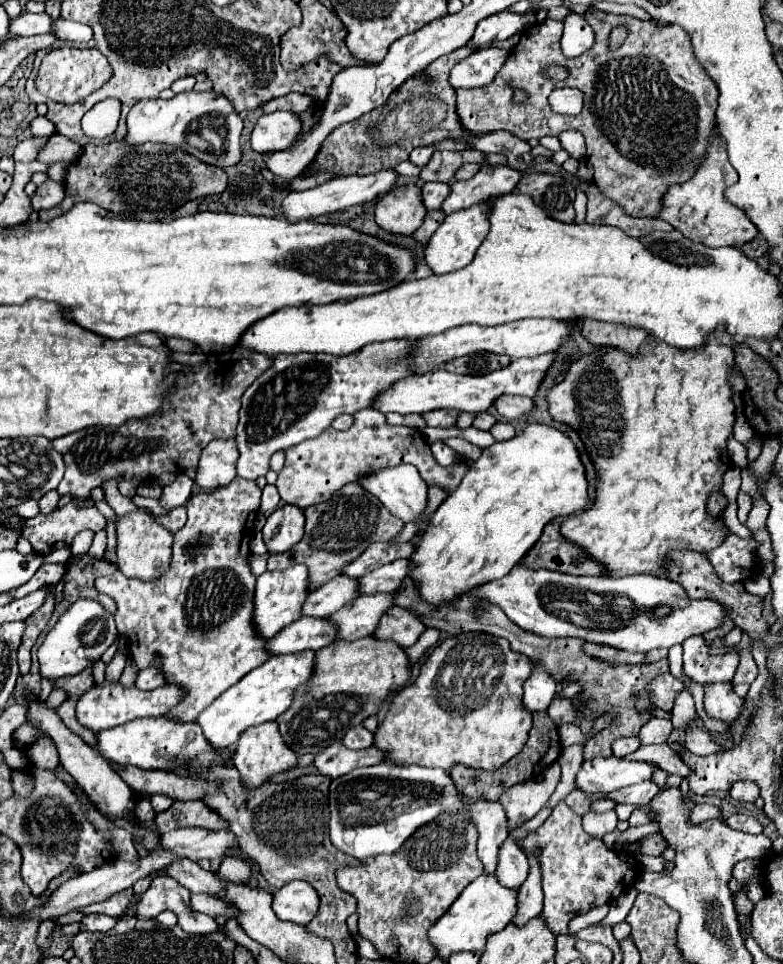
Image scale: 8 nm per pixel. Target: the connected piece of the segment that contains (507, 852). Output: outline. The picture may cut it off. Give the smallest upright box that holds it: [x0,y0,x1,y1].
[497,807,551,889]

